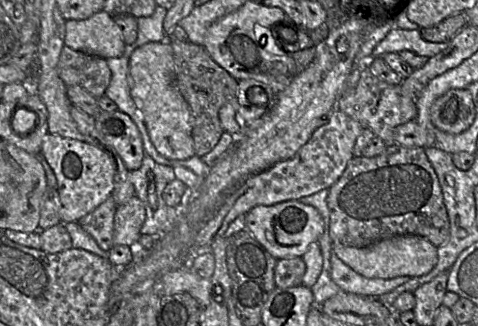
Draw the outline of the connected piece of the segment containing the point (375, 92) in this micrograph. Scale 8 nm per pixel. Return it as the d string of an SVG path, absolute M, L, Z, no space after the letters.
M361 67L360 79L353 90L346 91L338 100L336 107L358 121L363 128L370 129L387 145L394 142L395 129L405 123L416 120L418 109L416 99L404 96L400 85L388 84L374 76L368 67Z

